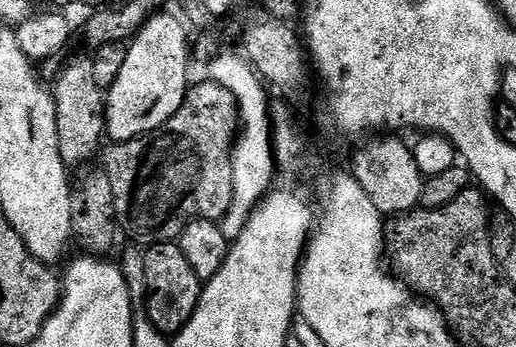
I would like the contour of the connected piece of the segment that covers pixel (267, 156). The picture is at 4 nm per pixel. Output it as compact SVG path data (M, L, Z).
M243 54L219 55L215 56L217 59L208 67L209 73L212 74L209 75L211 82L230 89L240 110L240 126L236 142L232 145L234 197L230 201L227 215L219 220L222 233L231 241L240 236L242 229L246 227L246 221L250 221L254 209L273 186L272 178L275 177L276 171L278 172L278 164L272 145L274 121L270 116L270 107L268 111L269 88Z

